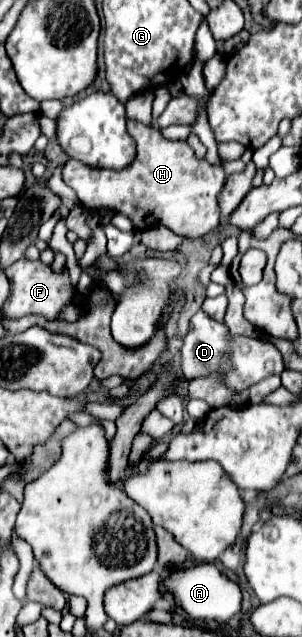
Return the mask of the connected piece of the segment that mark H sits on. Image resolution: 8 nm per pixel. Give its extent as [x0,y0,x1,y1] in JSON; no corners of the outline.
[63,120,226,238]

